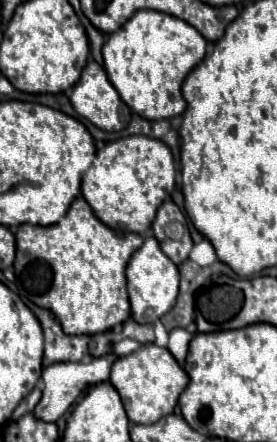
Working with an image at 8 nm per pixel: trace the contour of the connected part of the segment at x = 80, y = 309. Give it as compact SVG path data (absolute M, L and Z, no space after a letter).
M78 196L60 222L52 226L18 226L16 284L30 302L48 308L66 334L98 334L130 318L124 270L142 242L140 234L108 228L96 218L90 204Z

